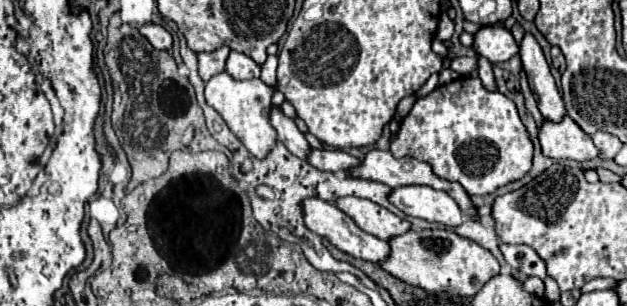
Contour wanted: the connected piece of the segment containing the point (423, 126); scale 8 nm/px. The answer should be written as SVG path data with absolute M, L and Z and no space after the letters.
M462 76L414 102L398 136L390 140L390 152L428 162L440 178L460 182L472 196L486 196L528 174L534 144L510 98L486 90L480 78Z

